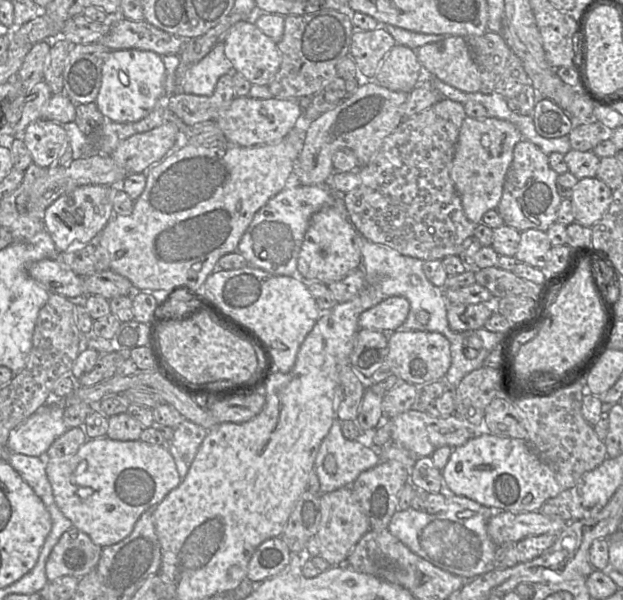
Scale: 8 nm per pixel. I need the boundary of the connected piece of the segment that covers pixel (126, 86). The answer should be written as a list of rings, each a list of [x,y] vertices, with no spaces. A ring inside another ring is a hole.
[[[124,49],[124,50],[112,50],[106,56],[103,61],[101,68],[101,86],[95,100],[95,103],[98,107],[98,110],[104,115],[108,121],[117,122],[117,123],[127,123],[127,122],[136,122],[144,117],[146,117],[156,106],[159,99],[165,96],[165,66],[162,61],[162,57],[155,52],[149,50],[139,50],[139,49]]]

